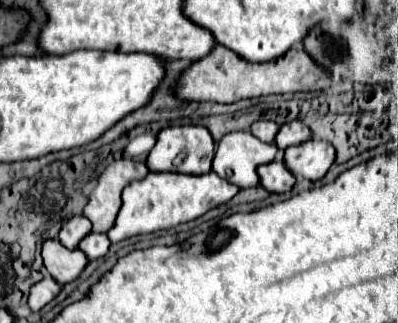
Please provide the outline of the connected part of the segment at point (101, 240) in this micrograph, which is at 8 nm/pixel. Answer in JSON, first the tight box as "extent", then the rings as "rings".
{"extent":[80,234,110,260],"rings":[[[88,234],[88,238],[84,238],[80,242],[80,250],[90,258],[90,260],[98,260],[104,258],[106,252],[110,248],[108,236],[106,234]]]}

